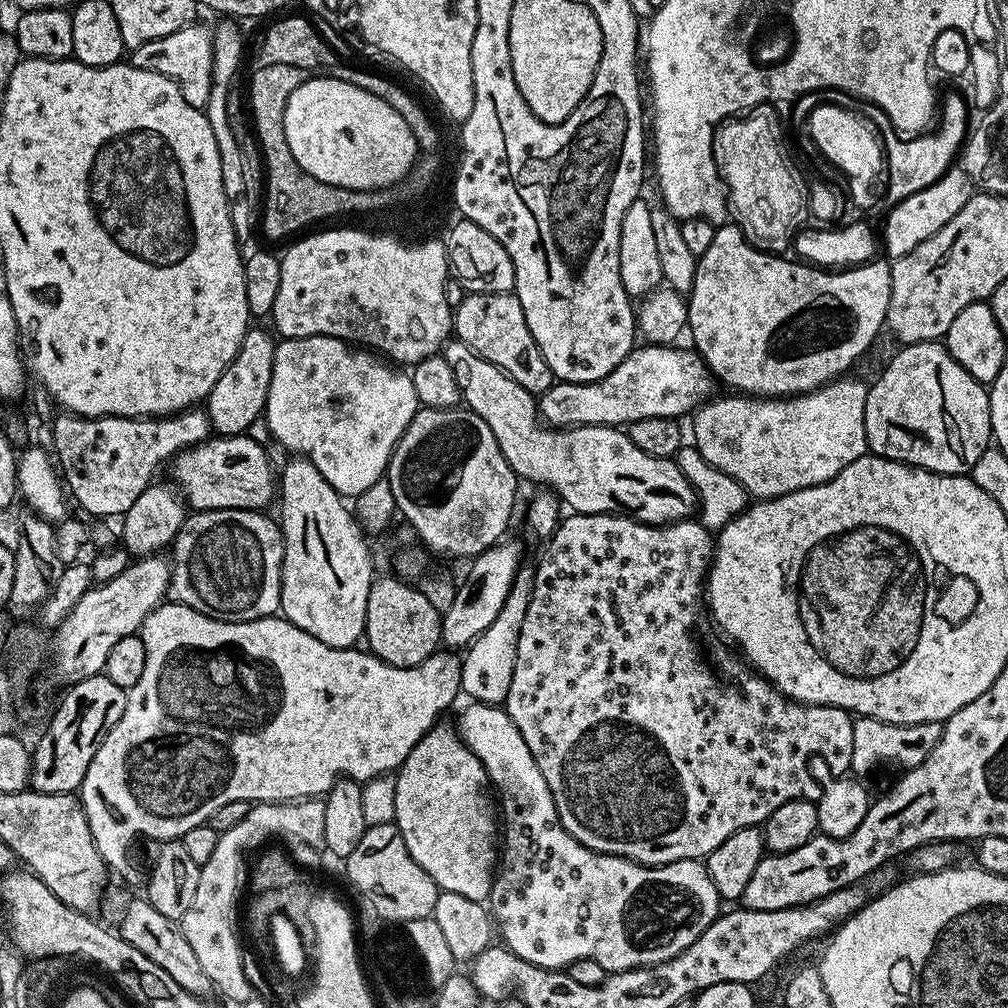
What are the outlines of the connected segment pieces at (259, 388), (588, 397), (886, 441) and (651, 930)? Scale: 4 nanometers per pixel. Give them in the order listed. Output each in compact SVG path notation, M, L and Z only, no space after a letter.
M249 327L234 362L222 370L222 378L218 378L218 382L214 382L214 390L210 390L206 411L212 422L213 433L238 436L247 433L251 429L248 427L263 417L270 394L270 378L274 374L274 354L278 343L277 337L265 328Z
M651 343L645 347L633 348L625 360L618 362L618 366L598 382L552 383L538 396L541 421L553 428L579 428L581 424L627 426L642 418L674 420L695 413L713 395L714 377L699 352L691 347Z
M931 340L930 342L918 342L917 344L906 344L899 349L901 352L889 362L884 368L884 373L877 378L876 381L871 381L868 389L868 397L866 398L866 438L868 439L868 452L874 456L885 456L887 460L900 460L904 464L911 464L913 468L925 468L931 472L941 472L943 476L959 476L961 474L971 473L972 467L978 458L982 457L984 451L990 447L990 441L992 440L992 423L990 422L990 402L988 401L988 388L982 385L973 378L970 374L966 374L966 370L962 370L960 363L955 360L952 355L948 352L947 347L943 343Z
M468 702L465 705L465 708L460 712L460 724L458 723L460 740L470 750L474 750L474 754L482 762L495 795L498 797L498 808L502 813L502 847L498 852L498 867L496 875L492 878L492 893L488 895L487 903L490 905L490 915L499 935L500 932L504 935L502 944L505 948L512 951L518 958L538 967L567 970L571 964L579 960L593 960L598 962L598 966L602 966L611 974L664 963L668 959L682 954L711 923L715 922L717 916L722 912L722 901L714 882L710 878L707 867L701 861L679 860L673 864L658 864L655 866L635 864L634 861L621 856L602 854L582 846L582 842L578 842L578 838L571 836L562 826L562 822L558 818L554 794L550 794L550 786L546 786L546 778L542 778L542 770L538 770L538 762L534 762L534 754L530 754L530 746L526 746L526 738L522 738L518 726L514 726L508 709L499 704Z

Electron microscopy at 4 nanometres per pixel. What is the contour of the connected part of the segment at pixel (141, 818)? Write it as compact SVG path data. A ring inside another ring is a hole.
M162 602L142 622L138 637L146 646L146 667L142 669L142 678L138 678L138 682L127 689L126 710L122 710L122 718L118 718L110 734L106 734L102 746L98 746L98 754L94 754L94 762L90 762L90 770L86 770L86 778L78 789L90 834L98 846L98 854L102 854L104 863L113 873L131 870L128 847L135 836L145 836L151 842L179 840L184 837L186 830L194 830L194 826L209 823L214 810L230 802L246 800L269 804L275 800L311 800L323 797L341 778L363 782L395 773L410 750L418 746L420 739L443 717L440 715L455 702L456 696L461 695L461 657L455 651L438 650L418 666L399 668L382 662L371 651L359 652L356 646L326 646L326 642L318 642L318 638L306 634L306 630L294 626L279 615L261 620L215 620L198 610L190 610L190 606L185 604Z

